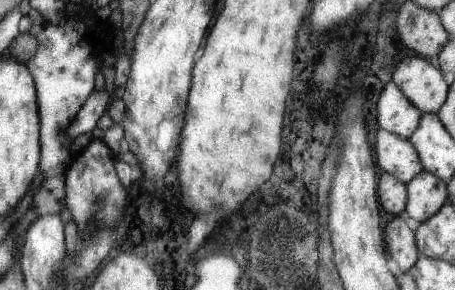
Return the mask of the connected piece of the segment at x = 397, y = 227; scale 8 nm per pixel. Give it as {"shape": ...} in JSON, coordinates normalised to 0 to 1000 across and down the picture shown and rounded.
{"shape":[[[866,745],[848,779],[848,848],[884,938],[897,938],[919,900],[916,821],[884,745]]]}

